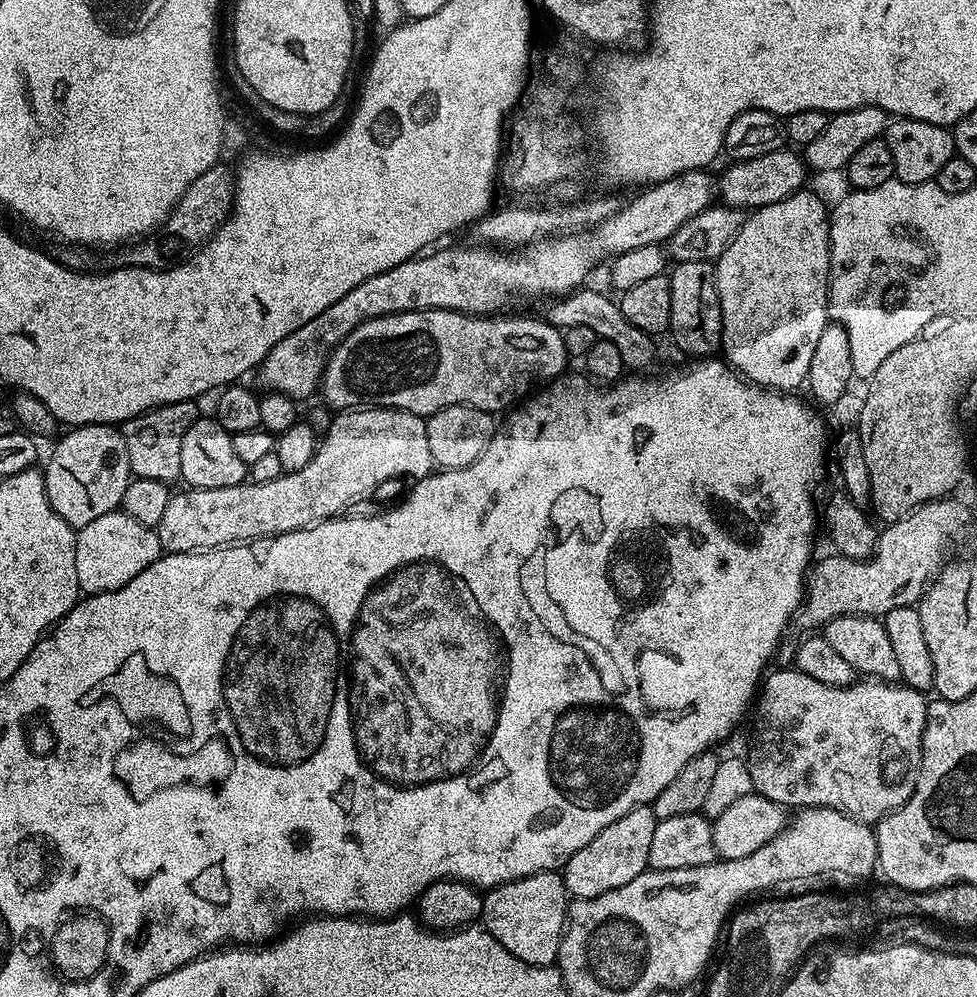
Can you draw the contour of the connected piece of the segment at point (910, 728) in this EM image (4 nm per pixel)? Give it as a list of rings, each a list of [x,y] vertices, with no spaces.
[[[795,670],[789,672],[776,672],[772,677],[763,681],[758,695],[754,700],[754,712],[756,708],[756,717],[752,720],[752,741],[748,744],[748,756],[746,763],[750,770],[750,782],[754,791],[760,796],[770,798],[776,804],[783,806],[788,810],[799,810],[802,808],[833,808],[839,812],[844,812],[850,818],[869,826],[879,824],[880,820],[876,817],[876,802],[888,802],[884,796],[890,796],[890,790],[882,784],[880,776],[880,766],[884,760],[890,760],[890,750],[892,754],[896,752],[894,748],[902,748],[904,752],[918,754],[922,752],[922,734],[926,726],[926,714],[928,713],[929,701],[925,693],[909,688],[900,682],[885,682],[882,680],[865,679],[863,682],[857,682],[839,688],[838,686],[826,686],[826,682],[817,682],[816,679],[810,678],[810,674],[802,674]]]

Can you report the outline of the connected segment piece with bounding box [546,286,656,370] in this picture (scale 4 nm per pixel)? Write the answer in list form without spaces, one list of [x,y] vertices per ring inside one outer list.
[[[581,286],[575,292],[561,295],[559,298],[553,299],[552,304],[546,313],[548,323],[553,324],[558,329],[569,328],[570,326],[590,326],[590,330],[594,330],[597,338],[614,342],[614,346],[618,346],[618,350],[622,354],[622,362],[625,369],[628,370],[648,370],[652,363],[656,360],[656,344],[651,335],[642,330],[638,330],[638,326],[634,326],[634,322],[626,319],[626,314],[622,314],[619,303],[615,299],[612,300],[608,296],[603,296],[600,292],[595,292],[589,286]]]

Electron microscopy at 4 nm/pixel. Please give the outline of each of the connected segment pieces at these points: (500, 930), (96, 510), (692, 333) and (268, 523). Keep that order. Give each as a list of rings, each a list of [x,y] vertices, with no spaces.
[[[559,871],[539,872],[487,889],[479,923],[502,946],[517,953],[522,962],[547,968],[556,964],[564,925],[568,923],[569,903],[563,875]]]
[[[81,424],[65,432],[68,433],[57,442],[48,465],[43,465],[42,471],[50,506],[71,528],[79,530],[90,525],[94,519],[120,508],[122,494],[126,494],[126,486],[133,479],[133,474],[130,458],[126,454],[124,433],[119,427],[111,424]]]
[[[706,260],[682,262],[671,269],[668,281],[670,282],[670,322],[668,323],[670,337],[672,336],[673,342],[685,352],[685,357],[711,357],[715,353],[712,351],[720,348],[722,330],[722,306],[718,298],[715,267]]]
[[[365,406],[355,410],[344,410],[333,415],[332,425],[319,437],[314,458],[297,472],[286,472],[274,478],[274,482],[254,484],[245,482],[238,486],[226,486],[218,490],[188,488],[176,492],[166,502],[162,522],[155,528],[160,547],[165,553],[198,552],[209,548],[223,548],[237,542],[251,542],[261,538],[281,536],[294,530],[311,528],[324,520],[339,517],[355,500],[368,496],[379,484],[395,476],[419,478],[433,471],[430,441],[426,438],[425,417],[412,412],[401,412],[398,408]]]

